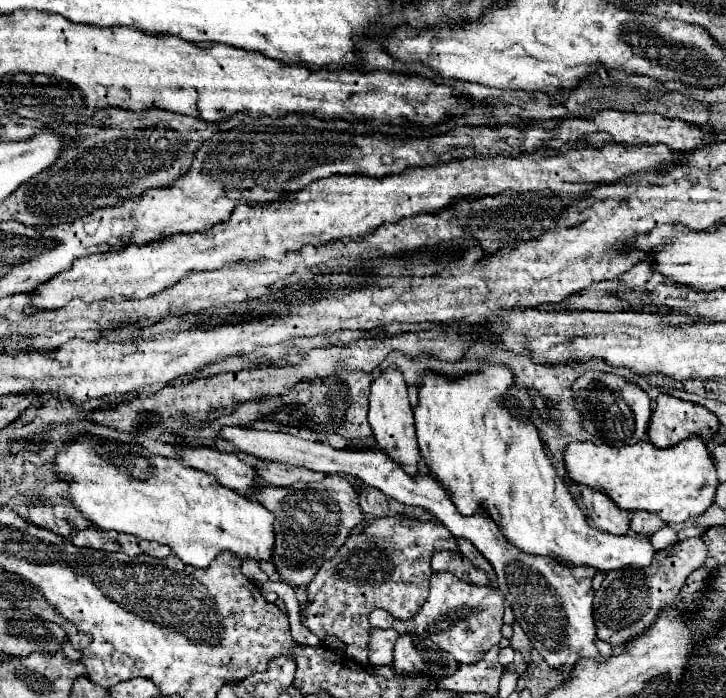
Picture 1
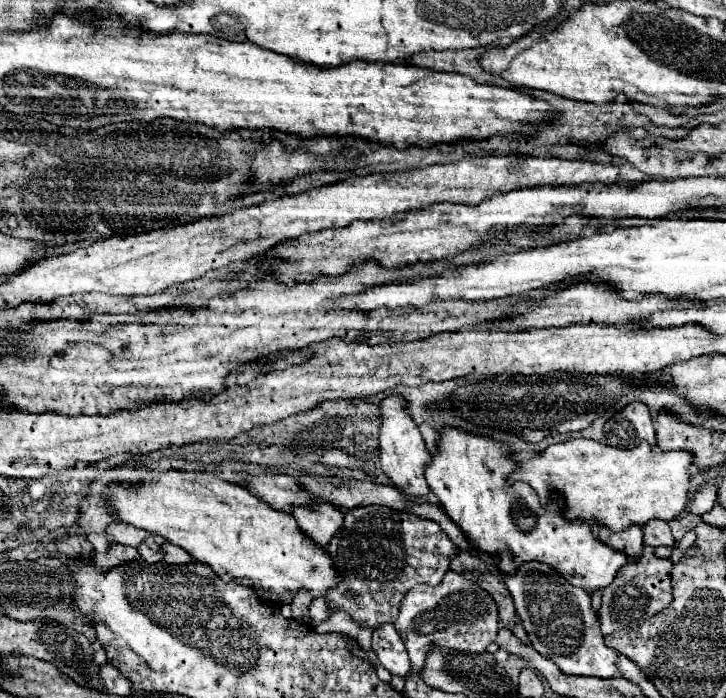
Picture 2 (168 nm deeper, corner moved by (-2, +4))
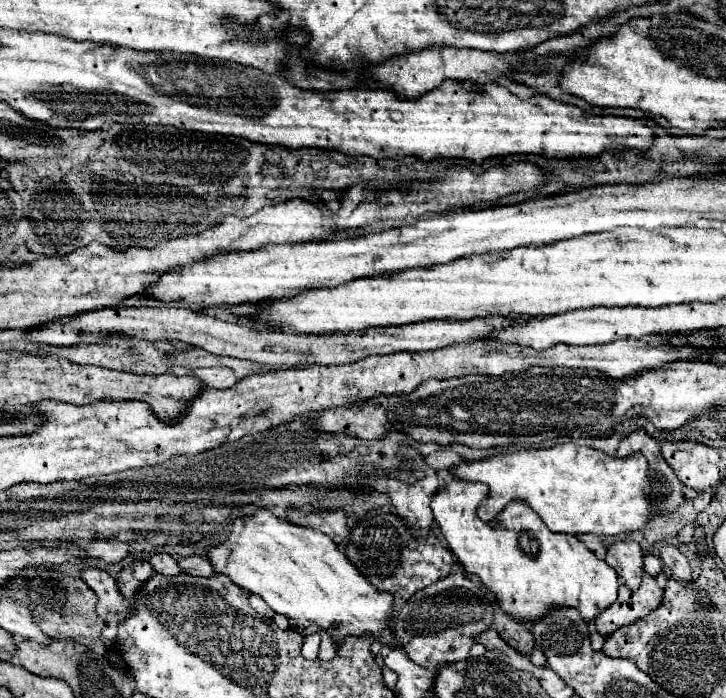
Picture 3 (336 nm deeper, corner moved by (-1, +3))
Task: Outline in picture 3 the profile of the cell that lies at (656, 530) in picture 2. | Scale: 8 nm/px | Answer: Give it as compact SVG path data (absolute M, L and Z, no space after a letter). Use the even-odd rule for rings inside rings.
M665 543L661 547L661 553L659 553L661 561L665 567L669 567L671 575L683 583L691 583L691 565L687 561L687 557L675 547L675 545L669 545Z

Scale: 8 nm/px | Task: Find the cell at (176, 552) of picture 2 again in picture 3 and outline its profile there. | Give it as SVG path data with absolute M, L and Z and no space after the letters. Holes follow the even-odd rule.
M193 555L193 557L183 557L183 559L177 559L177 563L181 565L181 569L189 575L199 575L199 577L213 577L215 575L215 569L209 561L209 557L199 557L199 555Z

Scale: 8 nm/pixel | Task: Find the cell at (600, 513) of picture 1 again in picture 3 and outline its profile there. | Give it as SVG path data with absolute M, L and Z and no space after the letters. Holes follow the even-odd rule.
M627 539L613 543L607 549L605 561L617 571L623 585L627 585L631 591L639 589L643 577L643 551L635 541Z

